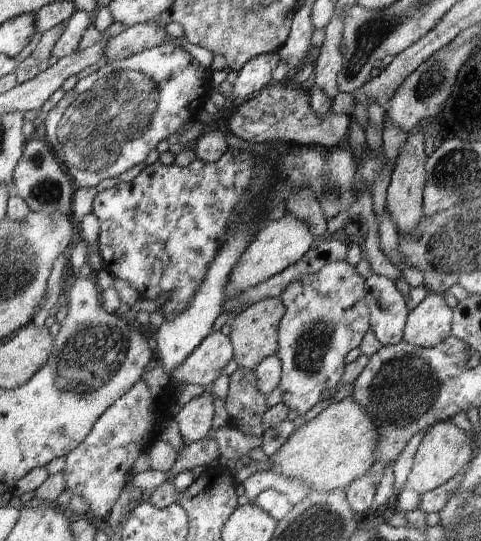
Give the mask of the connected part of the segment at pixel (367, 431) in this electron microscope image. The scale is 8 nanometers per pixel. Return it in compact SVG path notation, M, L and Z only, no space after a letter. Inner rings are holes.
M349 396L342 401L330 404L319 415L311 421L307 421L291 433L286 442L267 458L267 462L262 468L267 467L269 472L281 474L285 478L293 480L303 480L307 482L310 492L331 491L337 488L349 486L355 478L363 476L377 460L375 448L379 444L379 428L371 422L367 412Z

